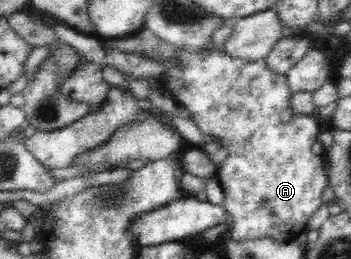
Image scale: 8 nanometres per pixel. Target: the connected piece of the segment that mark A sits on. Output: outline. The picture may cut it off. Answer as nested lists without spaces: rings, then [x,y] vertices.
[[[48,19],[48,24],[54,29],[56,36],[60,41],[65,45],[72,47],[76,53],[79,54],[79,57],[87,61],[91,61],[95,64],[102,66],[103,64],[111,65],[115,69],[119,70],[122,74],[127,74],[133,78],[139,78],[147,80],[150,77],[157,78],[161,82],[163,92],[175,100],[179,106],[185,106],[187,110],[192,114],[192,119],[194,123],[199,127],[199,130],[204,134],[204,136],[215,137],[215,139],[222,140],[224,145],[221,148],[227,149],[229,156],[223,163],[218,165],[218,171],[216,178],[221,187],[223,187],[223,192],[225,193],[225,202],[224,208],[226,212],[231,217],[231,234],[230,237],[234,241],[243,241],[243,239],[261,239],[261,237],[268,237],[269,239],[274,239],[275,241],[291,241],[297,239],[297,236],[306,230],[306,223],[308,219],[312,216],[312,213],[315,213],[315,210],[323,205],[322,194],[325,191],[325,187],[329,184],[329,179],[326,175],[326,162],[323,155],[317,156],[312,153],[312,146],[315,144],[315,141],[318,141],[318,136],[320,135],[319,129],[319,118],[315,118],[313,113],[310,115],[302,115],[293,112],[289,108],[289,101],[292,97],[290,92],[286,74],[279,75],[278,73],[273,73],[266,62],[266,59],[259,59],[259,61],[243,61],[240,57],[234,57],[227,55],[226,53],[219,53],[218,51],[211,51],[210,49],[203,49],[203,51],[183,51],[178,47],[175,47],[173,51],[173,57],[169,59],[151,59],[150,57],[145,57],[144,55],[137,55],[136,53],[125,53],[116,49],[116,47],[110,47],[108,41],[110,38],[100,38],[97,35],[89,35],[83,32],[77,31],[75,28],[69,27],[67,24],[62,24],[61,22],[52,21]]]

